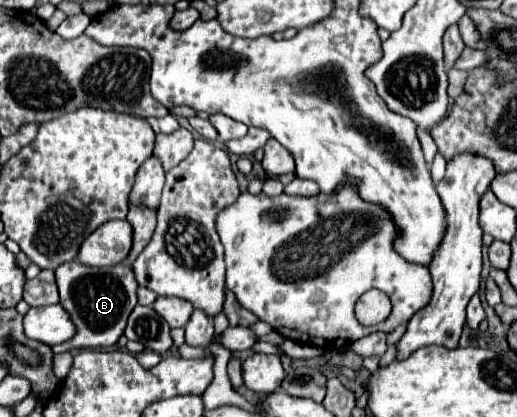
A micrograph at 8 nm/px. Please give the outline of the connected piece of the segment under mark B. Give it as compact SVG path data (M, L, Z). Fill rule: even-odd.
M69 261L55 269L55 277L59 285L59 303L69 313L77 333L69 341L55 345L53 353L115 345L123 335L127 317L137 305L137 281L133 279L131 267L125 263L113 267L87 267L77 261Z

